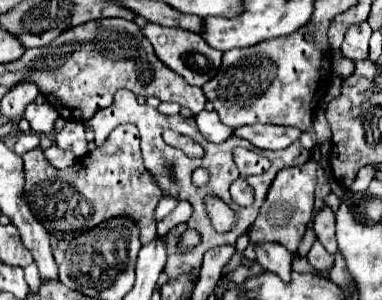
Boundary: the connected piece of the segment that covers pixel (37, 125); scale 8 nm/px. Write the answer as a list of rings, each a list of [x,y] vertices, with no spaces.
[[[48,102],[41,105],[30,103],[24,113],[24,119],[28,119],[34,133],[52,133],[58,116],[57,109]]]

